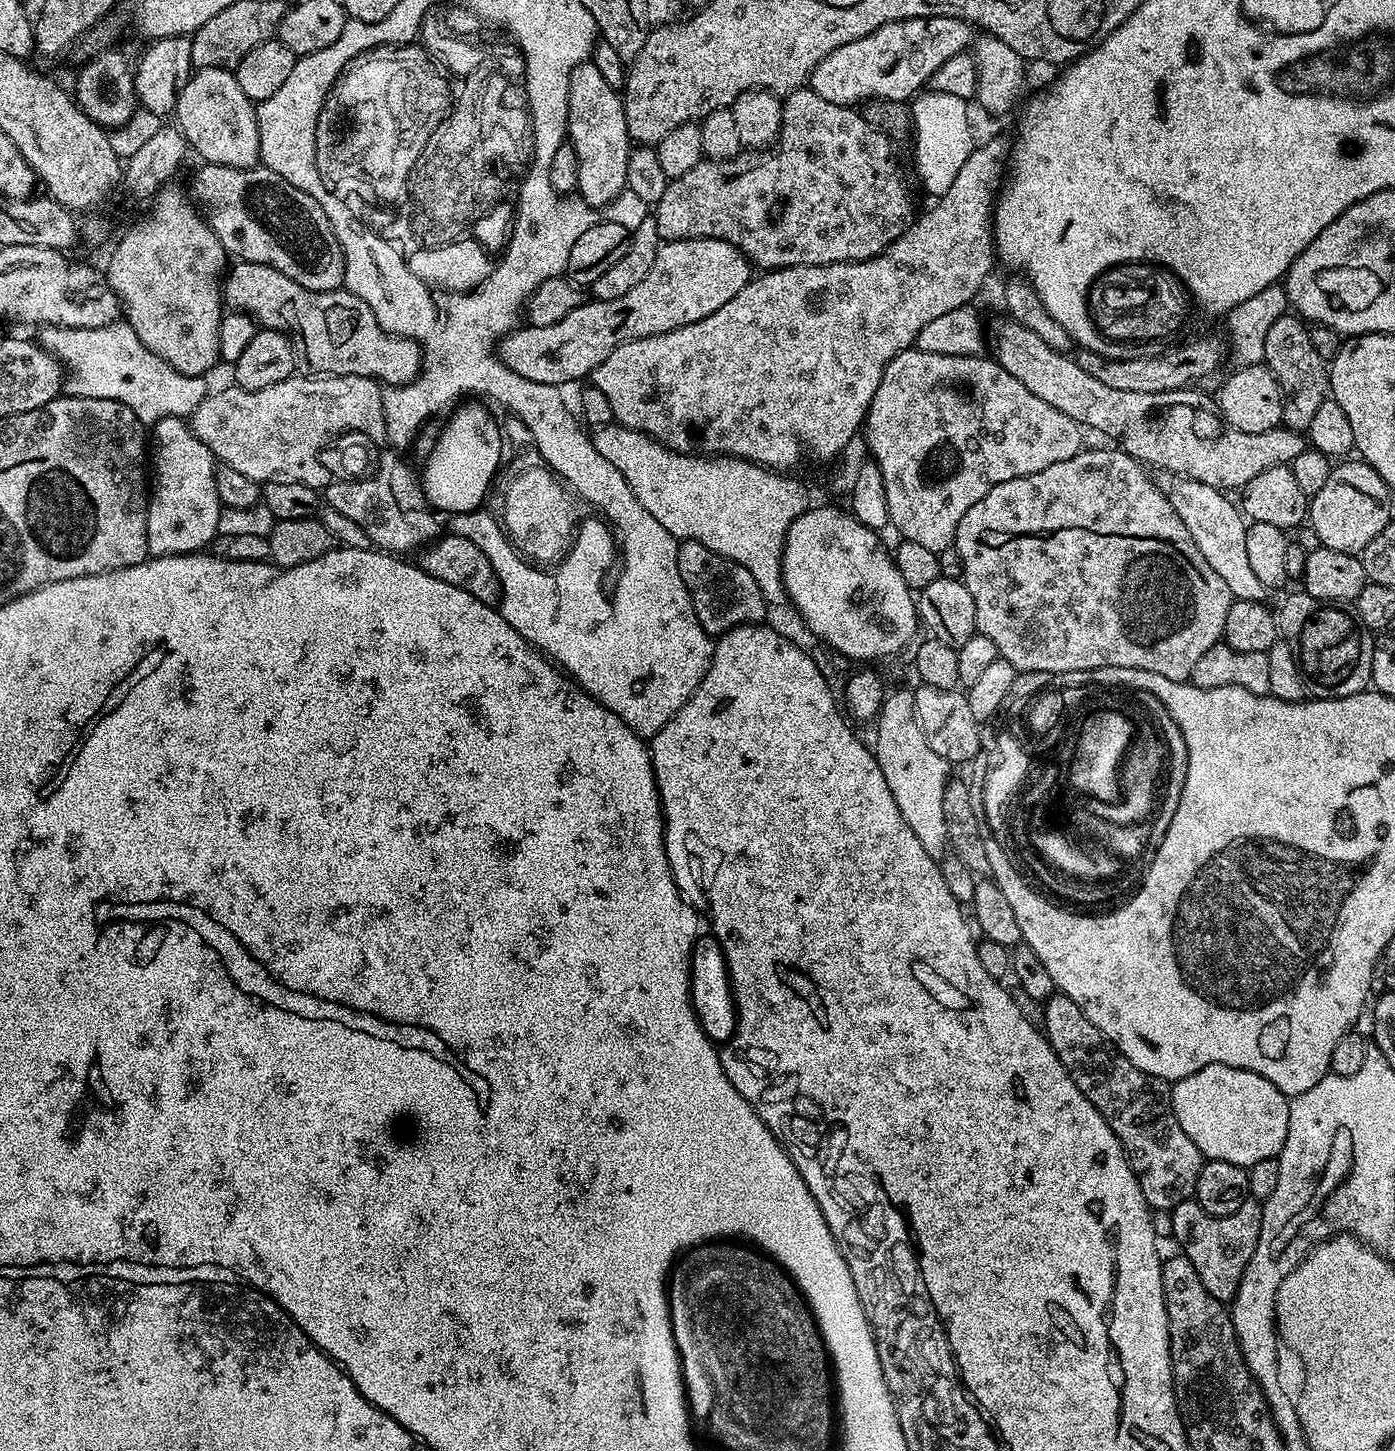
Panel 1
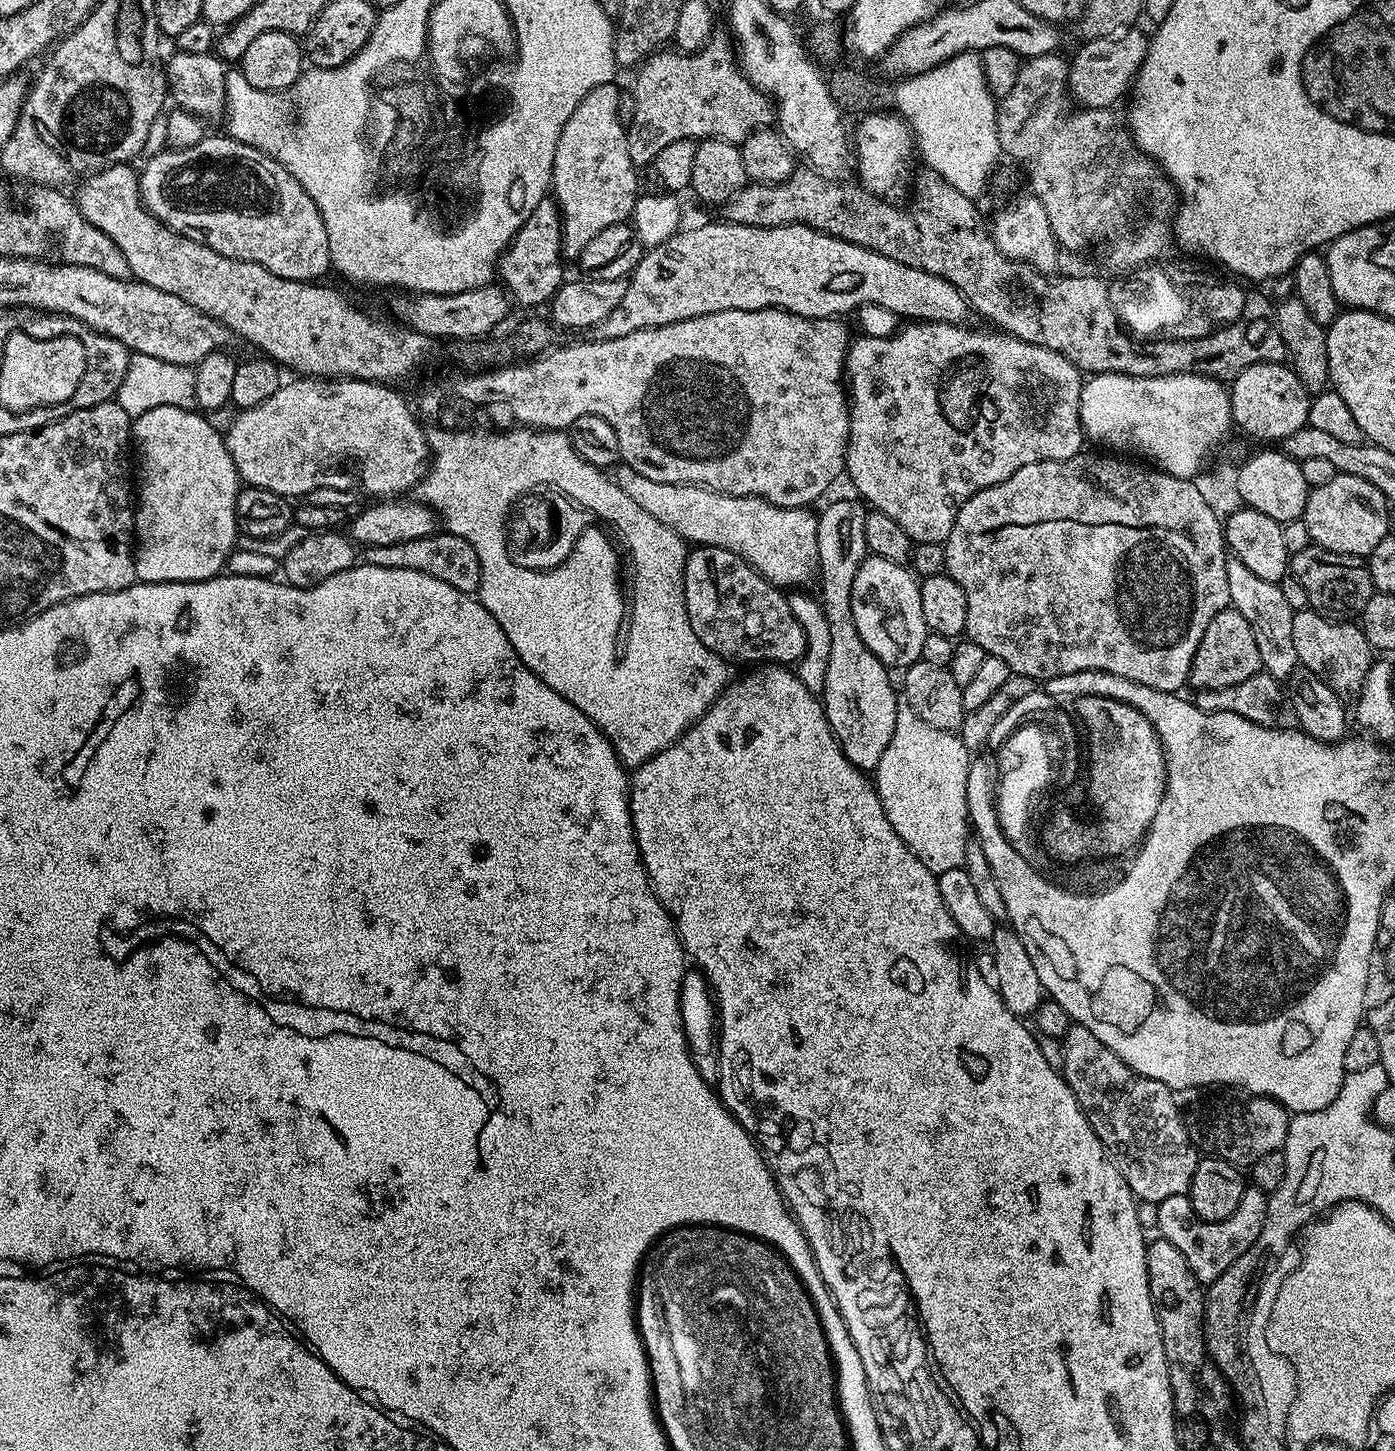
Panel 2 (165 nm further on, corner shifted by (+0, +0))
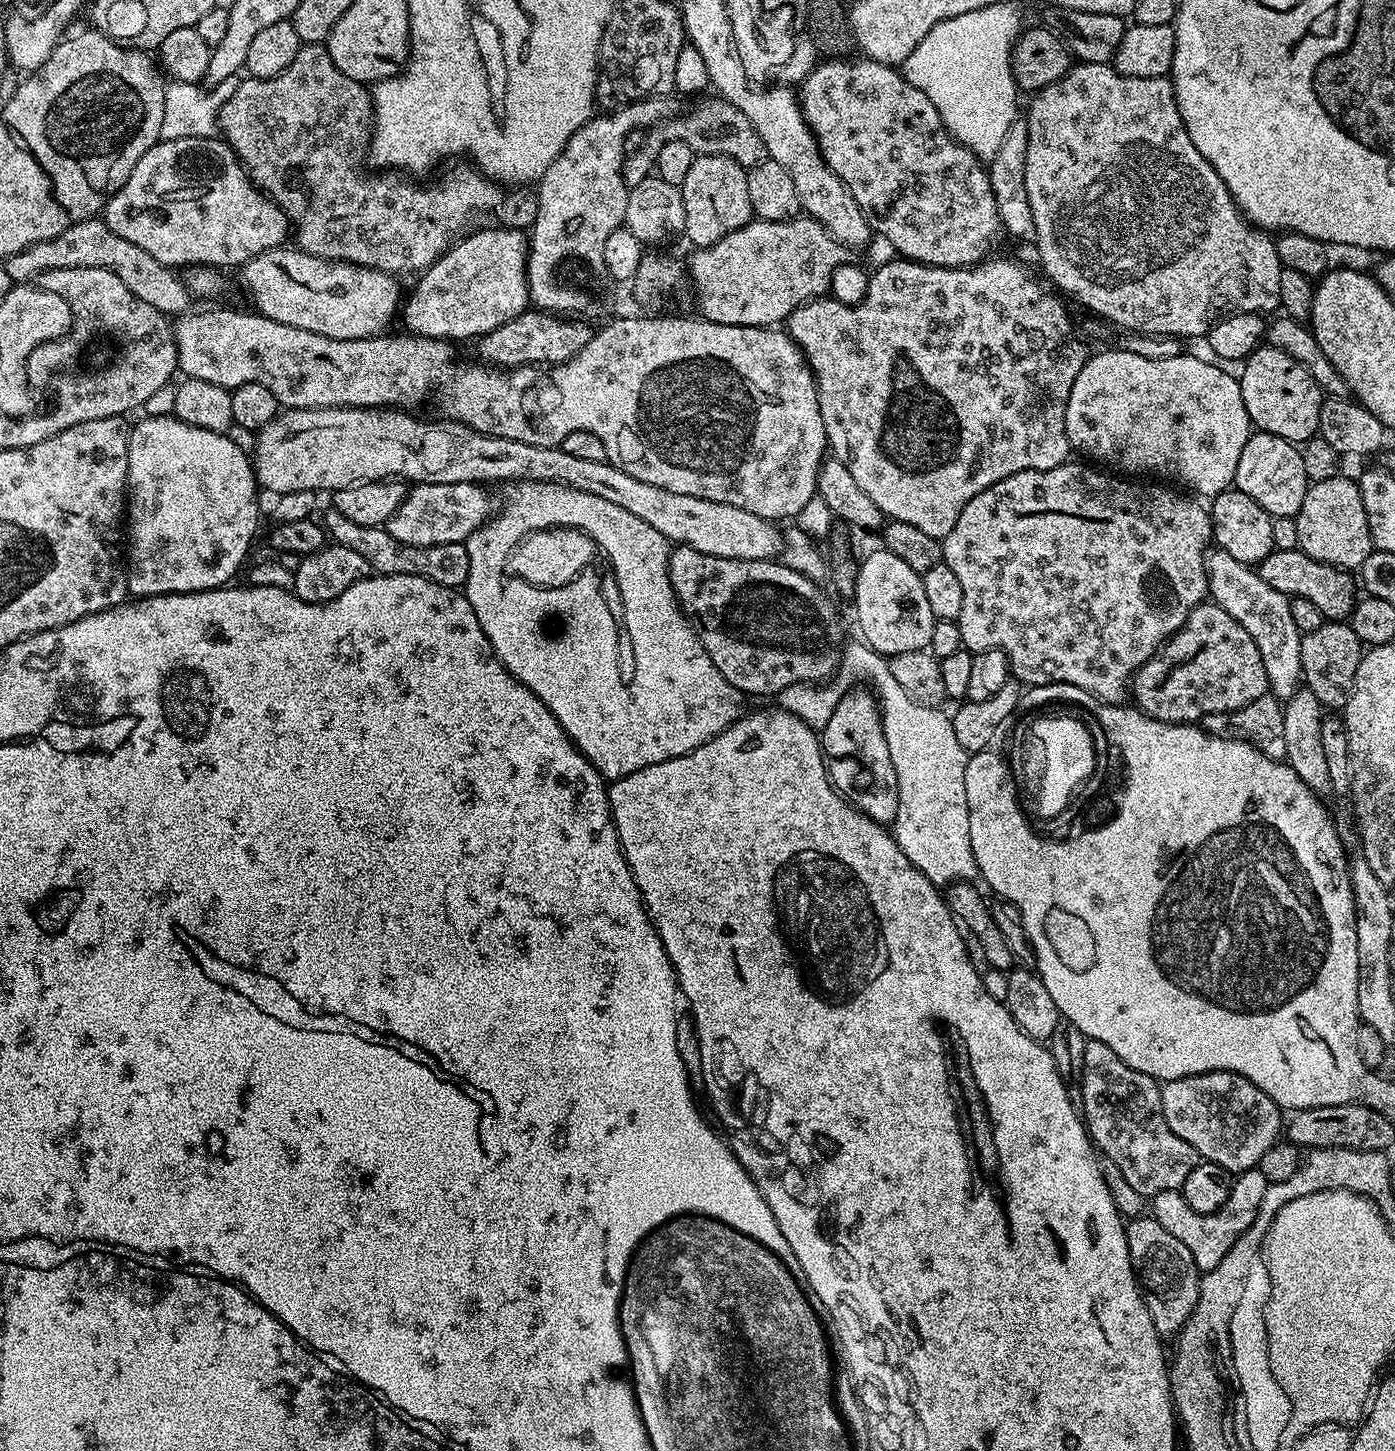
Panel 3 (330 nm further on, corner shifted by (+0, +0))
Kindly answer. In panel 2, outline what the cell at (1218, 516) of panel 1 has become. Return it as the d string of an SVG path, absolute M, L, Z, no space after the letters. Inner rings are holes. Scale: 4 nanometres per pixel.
M1235 558L1229 559L1226 566L1226 582L1230 586L1231 607L1242 614L1242 618L1246 618L1246 622L1250 622L1254 630L1263 671L1270 673L1275 680L1287 681L1298 667L1292 637L1294 610L1290 602L1286 602L1279 584L1266 582L1266 578L1258 578L1258 574L1246 570L1246 566L1242 566L1242 562Z

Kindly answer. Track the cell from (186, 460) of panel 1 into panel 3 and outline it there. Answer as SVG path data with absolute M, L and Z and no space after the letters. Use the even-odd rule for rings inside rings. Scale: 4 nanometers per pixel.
M165 414L163 416L145 415L144 420L140 420L137 424L131 425L128 434L128 487L126 489L126 536L132 539L132 545L127 545L126 548L126 571L128 573L128 591L133 597L143 598L146 596L165 596L171 592L205 592L211 588L219 588L227 585L228 580L240 568L240 563L248 556L248 547L252 544L252 539L256 536L256 527L260 524L260 508L256 505L256 492L258 493L258 485L256 483L256 473L252 471L252 461L247 451L243 452L234 441L231 440L231 435L223 432L211 432L210 430L202 430L198 426L190 426L186 422L182 422L174 414Z

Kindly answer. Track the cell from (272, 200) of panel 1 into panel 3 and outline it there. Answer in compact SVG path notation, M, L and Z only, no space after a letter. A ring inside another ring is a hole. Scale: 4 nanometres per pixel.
M187 136L173 140L157 140L154 146L150 146L150 150L146 150L146 154L142 154L142 158L138 158L138 166L134 166L134 170L130 170L130 178L126 178L123 186L108 199L108 203L102 209L102 219L106 226L110 226L110 230L114 230L119 236L126 238L126 242L134 242L134 246L142 246L142 250L146 250L146 254L158 258L160 264L173 270L180 270L180 267L183 269L185 266L211 266L217 270L228 270L231 264L243 266L250 258L271 248L281 247L287 241L284 239L287 236L289 239L290 236L290 225L284 211L265 192L260 191L252 183L244 170L244 165L236 157L235 150L223 139L212 136Z

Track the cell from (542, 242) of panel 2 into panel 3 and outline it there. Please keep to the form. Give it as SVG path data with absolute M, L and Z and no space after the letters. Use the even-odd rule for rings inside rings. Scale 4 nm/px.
M484 226L479 230L472 230L463 238L455 241L452 247L444 253L440 259L435 260L429 268L425 268L420 280L416 284L416 289L412 293L407 293L405 302L402 306L402 320L407 326L405 328L411 335L414 336L429 336L435 340L446 340L449 342L461 342L460 340L475 341L481 336L490 334L490 330L498 330L498 326L506 326L506 322L510 322L514 318L518 318L524 312L529 311L530 301L528 299L528 250L530 247L530 240L527 235L519 228L506 228L503 226Z

